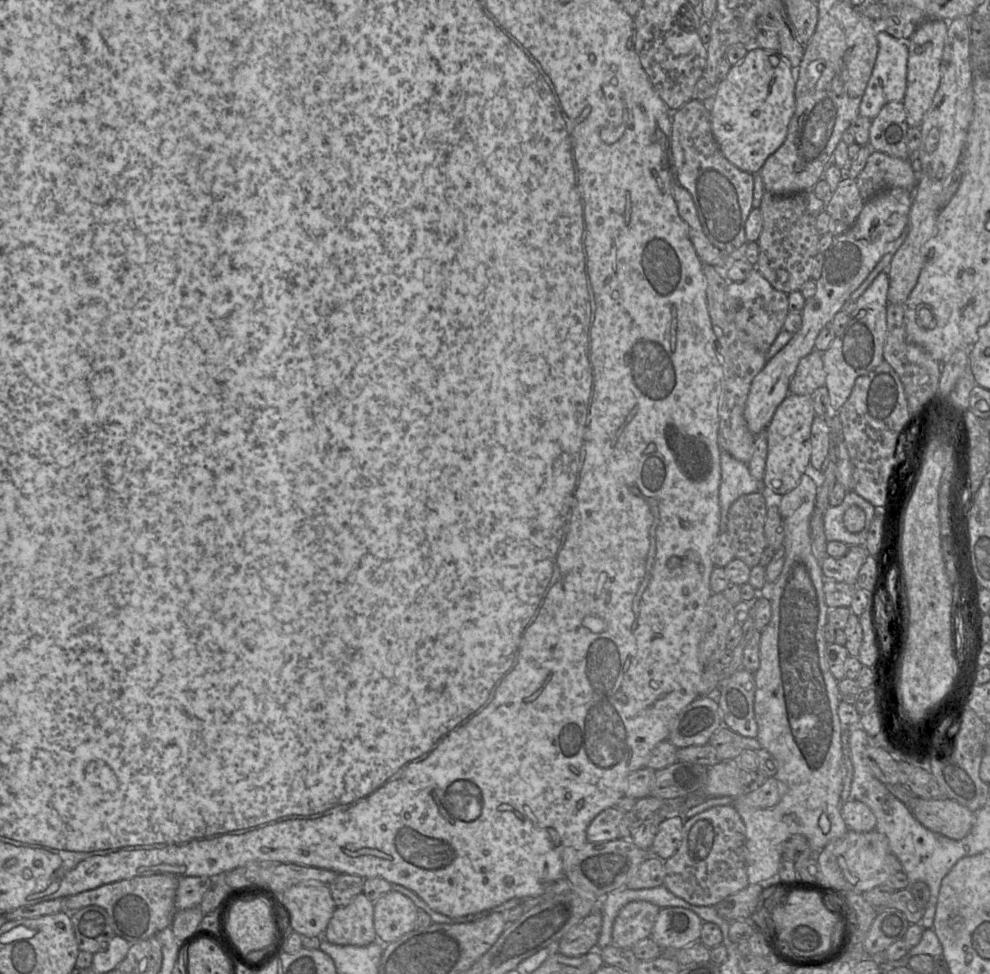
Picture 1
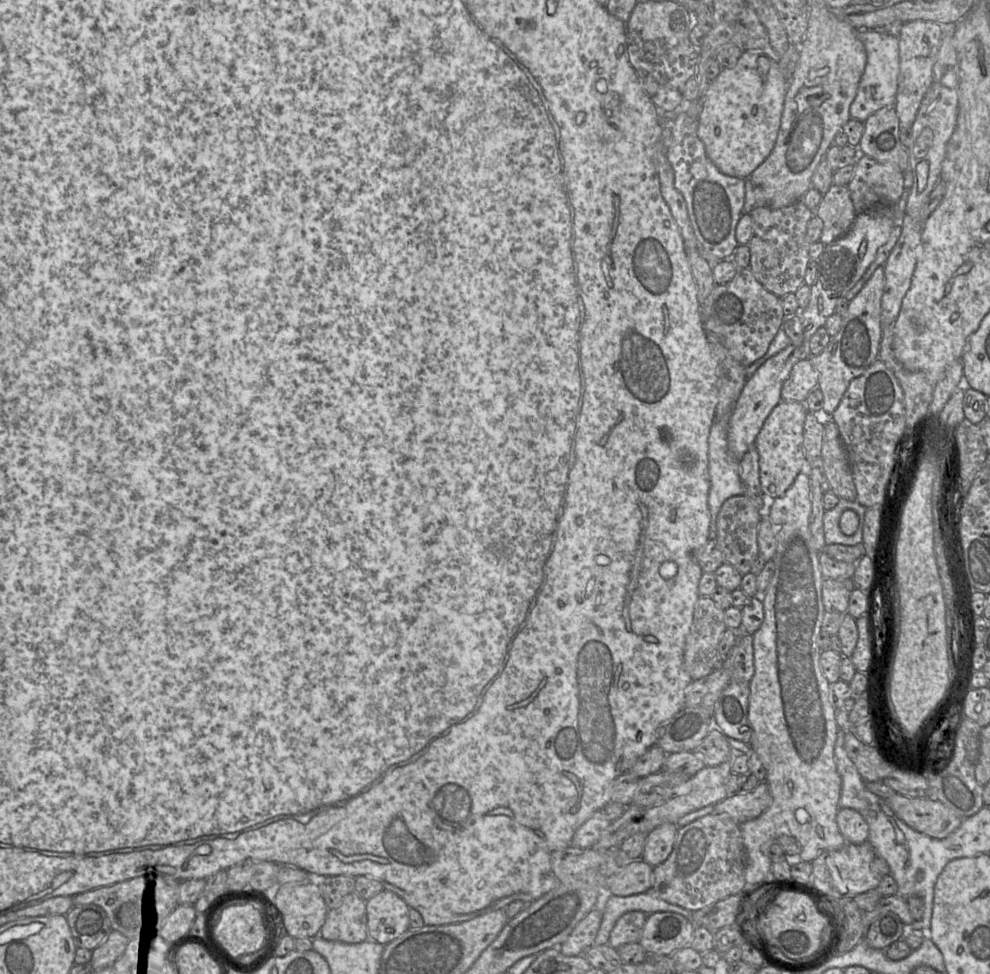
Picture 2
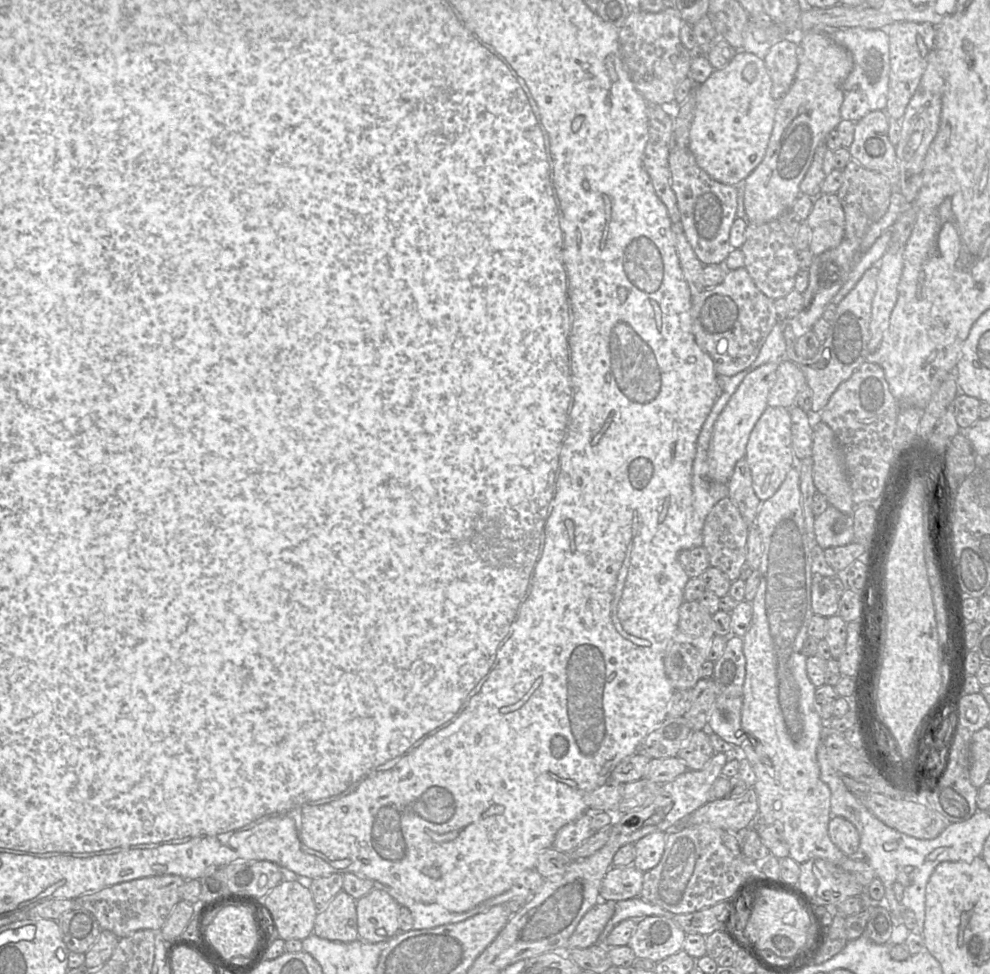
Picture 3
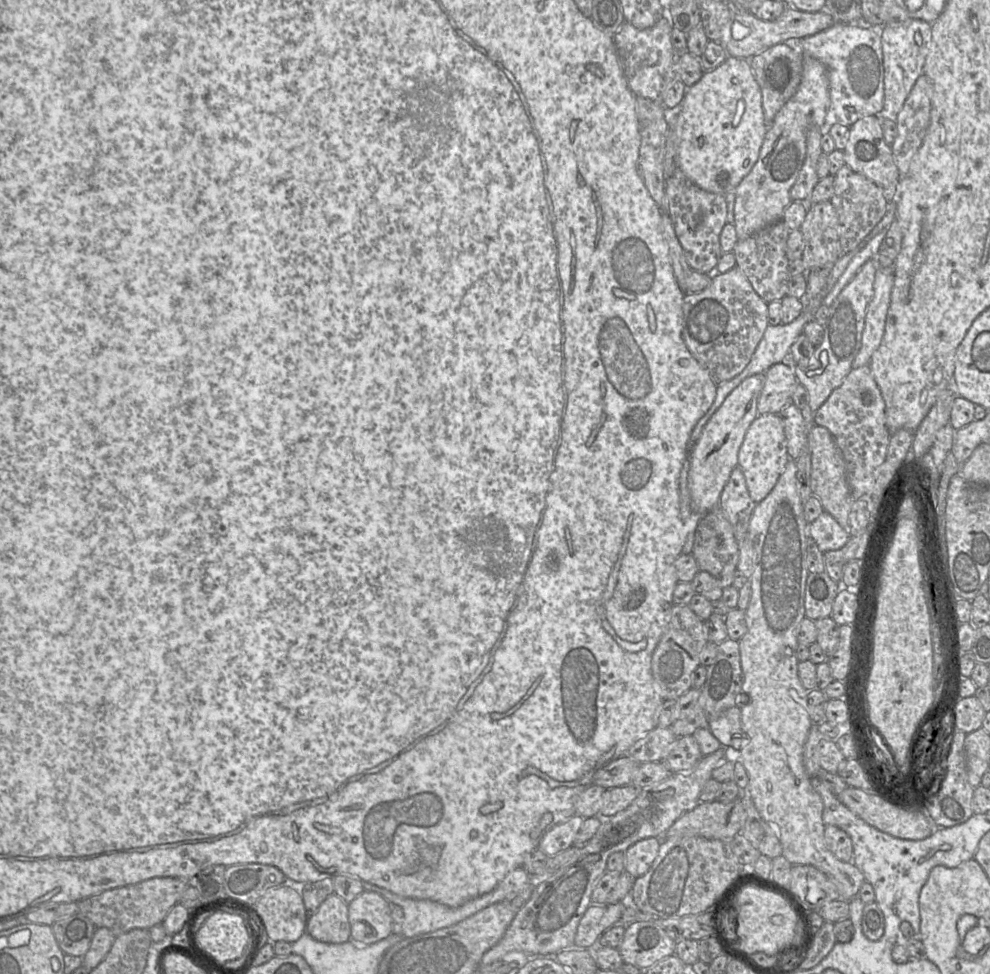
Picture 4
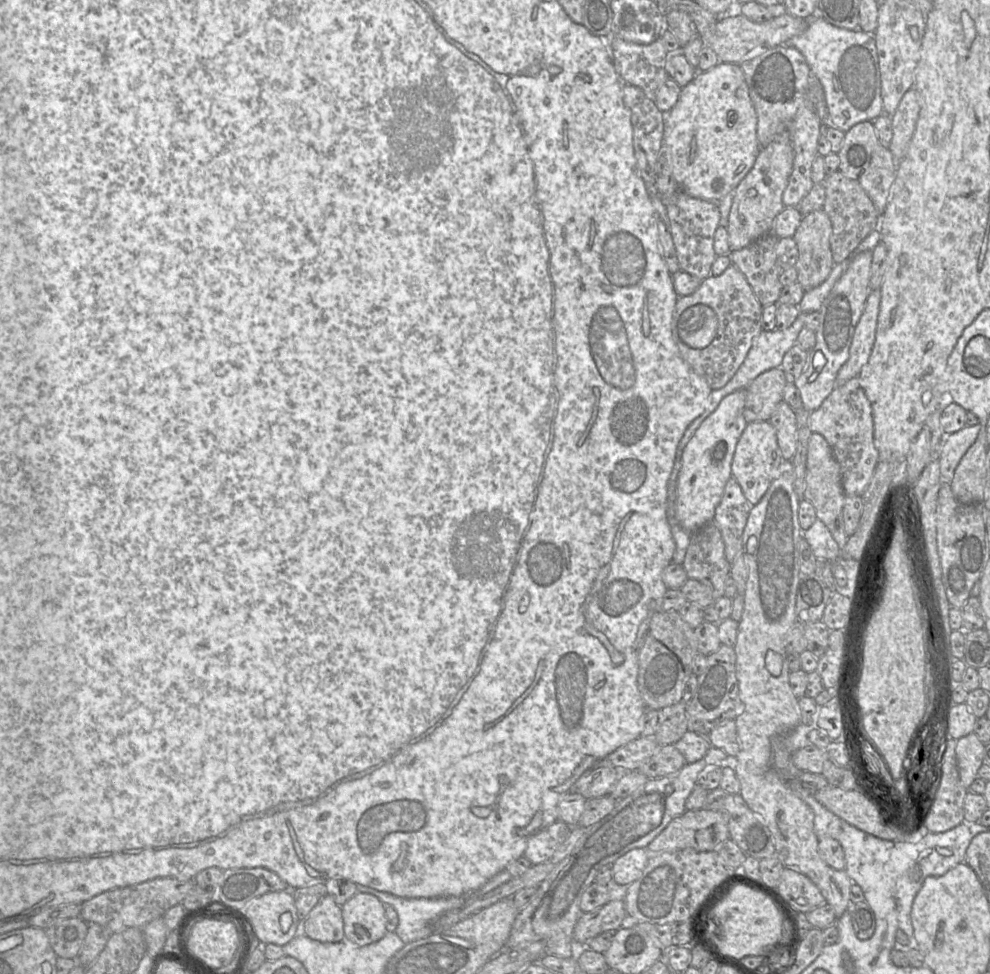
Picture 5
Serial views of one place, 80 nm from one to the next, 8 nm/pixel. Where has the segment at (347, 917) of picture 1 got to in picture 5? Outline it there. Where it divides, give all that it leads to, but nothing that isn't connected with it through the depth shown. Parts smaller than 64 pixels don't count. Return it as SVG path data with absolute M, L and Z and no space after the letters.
M326 895L302 921L301 932L319 942L341 942L345 939L341 906Z

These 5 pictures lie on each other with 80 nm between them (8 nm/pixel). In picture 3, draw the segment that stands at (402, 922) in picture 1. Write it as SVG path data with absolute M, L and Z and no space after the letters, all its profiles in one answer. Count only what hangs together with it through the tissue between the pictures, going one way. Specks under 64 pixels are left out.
M373 889L356 901L358 940L387 942L400 932L400 905L386 892Z

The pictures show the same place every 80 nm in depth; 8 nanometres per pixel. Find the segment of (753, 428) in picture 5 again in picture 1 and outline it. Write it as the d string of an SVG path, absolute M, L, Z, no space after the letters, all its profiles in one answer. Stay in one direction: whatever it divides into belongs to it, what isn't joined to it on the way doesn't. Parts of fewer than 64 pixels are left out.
M788 394L778 406L766 428L767 457L763 476L764 488L770 488L776 494L784 496L799 484L810 464L811 426L815 416L811 395Z

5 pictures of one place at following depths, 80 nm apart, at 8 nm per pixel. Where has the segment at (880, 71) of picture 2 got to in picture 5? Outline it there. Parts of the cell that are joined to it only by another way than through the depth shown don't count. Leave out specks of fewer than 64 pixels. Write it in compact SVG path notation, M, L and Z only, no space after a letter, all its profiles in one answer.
M812 16L806 29L780 46L792 46L805 58L811 74L820 81L828 110L824 127L847 132L855 124L873 121L883 113L881 75L874 33L836 27Z

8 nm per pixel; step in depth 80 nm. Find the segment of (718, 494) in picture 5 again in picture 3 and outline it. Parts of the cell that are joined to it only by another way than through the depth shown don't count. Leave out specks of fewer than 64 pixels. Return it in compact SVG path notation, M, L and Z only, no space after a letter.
M780 362L766 363L749 373L718 416L713 427L707 454L706 475L711 481L727 484L735 465L744 458L750 433L768 407L768 393L775 381L776 370Z

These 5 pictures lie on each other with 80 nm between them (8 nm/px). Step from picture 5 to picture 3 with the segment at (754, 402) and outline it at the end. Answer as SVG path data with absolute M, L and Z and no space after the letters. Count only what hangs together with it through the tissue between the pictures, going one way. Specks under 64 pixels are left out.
M782 360L768 393L768 407L790 408L796 405L796 396L805 386L806 379L800 367L794 362Z

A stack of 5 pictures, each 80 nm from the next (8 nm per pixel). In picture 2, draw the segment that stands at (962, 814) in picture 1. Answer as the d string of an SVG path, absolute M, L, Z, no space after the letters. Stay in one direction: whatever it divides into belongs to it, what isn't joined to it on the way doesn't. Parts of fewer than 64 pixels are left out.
M896 794L883 800L909 827L932 838L946 838L963 821L941 802L928 798L911 798Z

